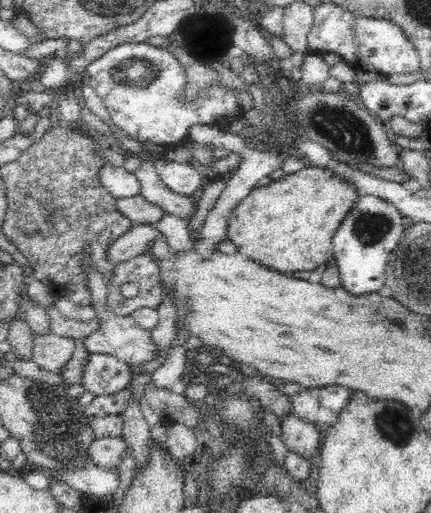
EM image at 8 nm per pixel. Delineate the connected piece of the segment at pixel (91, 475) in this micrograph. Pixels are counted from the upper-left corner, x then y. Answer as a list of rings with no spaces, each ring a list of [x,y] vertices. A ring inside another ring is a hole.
[[[88,467],[84,471],[76,472],[46,472],[50,478],[55,478],[68,484],[70,488],[90,497],[114,496],[120,485],[120,473],[117,468],[103,469],[102,467]]]

